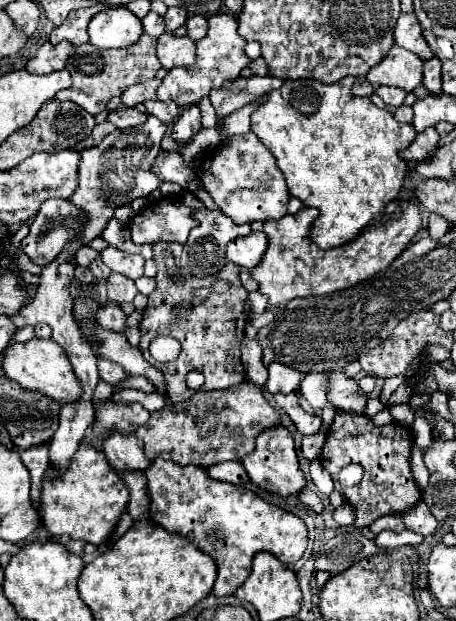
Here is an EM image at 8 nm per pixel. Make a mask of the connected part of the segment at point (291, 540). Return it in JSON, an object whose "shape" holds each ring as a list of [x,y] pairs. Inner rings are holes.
{"shape":[[[153,459],[145,475],[151,497],[151,519],[167,531],[187,537],[203,553],[215,559],[215,595],[235,593],[235,589],[245,581],[245,577],[249,577],[251,559],[255,553],[269,551],[281,563],[291,565],[299,561],[307,547],[307,527],[299,517],[259,499],[243,485],[215,481],[209,479],[207,471],[201,467],[181,467],[165,459]]]}

